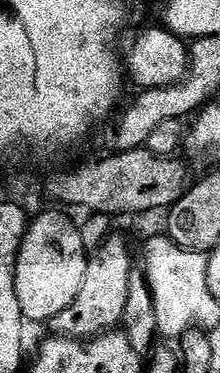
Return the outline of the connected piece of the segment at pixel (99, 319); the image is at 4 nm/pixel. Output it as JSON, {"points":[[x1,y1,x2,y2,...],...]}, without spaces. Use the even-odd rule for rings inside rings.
{"points":[[113,231,102,243,87,263,87,275,83,275,83,284,79,286,79,295,75,303,47,323,48,328,59,337,88,339,100,333,116,330,125,320,127,311,127,287,131,287,131,275,135,271,133,253,129,250,129,241,123,234]]}

